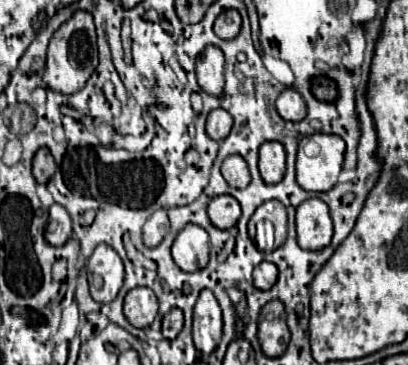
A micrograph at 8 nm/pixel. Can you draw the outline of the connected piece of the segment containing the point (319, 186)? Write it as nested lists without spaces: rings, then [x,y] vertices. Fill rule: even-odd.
[[[313,133],[305,137],[299,145],[297,153],[297,183],[305,191],[329,191],[341,171],[343,171],[343,159],[345,159],[345,141],[337,135],[325,135],[325,133]],[[317,139],[319,153],[315,157],[307,157],[303,153],[303,147],[307,141]]]

